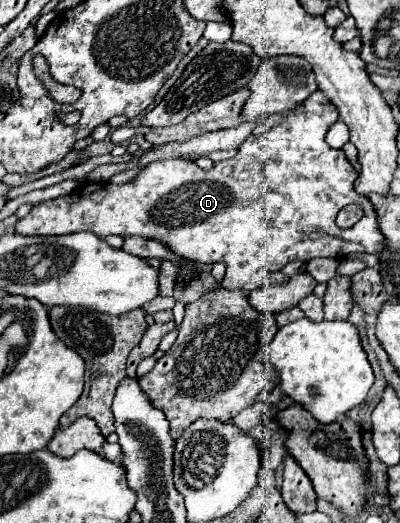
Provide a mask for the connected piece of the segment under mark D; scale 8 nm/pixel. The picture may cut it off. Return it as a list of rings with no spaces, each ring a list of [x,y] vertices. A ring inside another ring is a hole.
[[[316,90],[308,100],[304,100],[304,106],[288,116],[282,124],[270,128],[264,136],[250,134],[234,158],[216,162],[212,170],[202,170],[196,162],[184,158],[152,162],[126,184],[86,184],[74,190],[70,196],[36,204],[26,218],[18,220],[16,234],[54,236],[88,230],[100,238],[108,234],[120,234],[122,238],[132,234],[154,238],[168,244],[178,256],[192,262],[226,262],[228,270],[224,276],[224,288],[240,288],[246,292],[264,286],[270,274],[278,272],[292,260],[308,262],[320,256],[344,258],[350,252],[376,254],[384,248],[384,236],[378,230],[376,212],[366,196],[356,194],[354,180],[358,174],[344,150],[334,150],[324,140],[328,126],[336,120],[338,110]],[[348,204],[360,204],[364,218],[352,228],[342,230],[336,226],[336,216]]]

